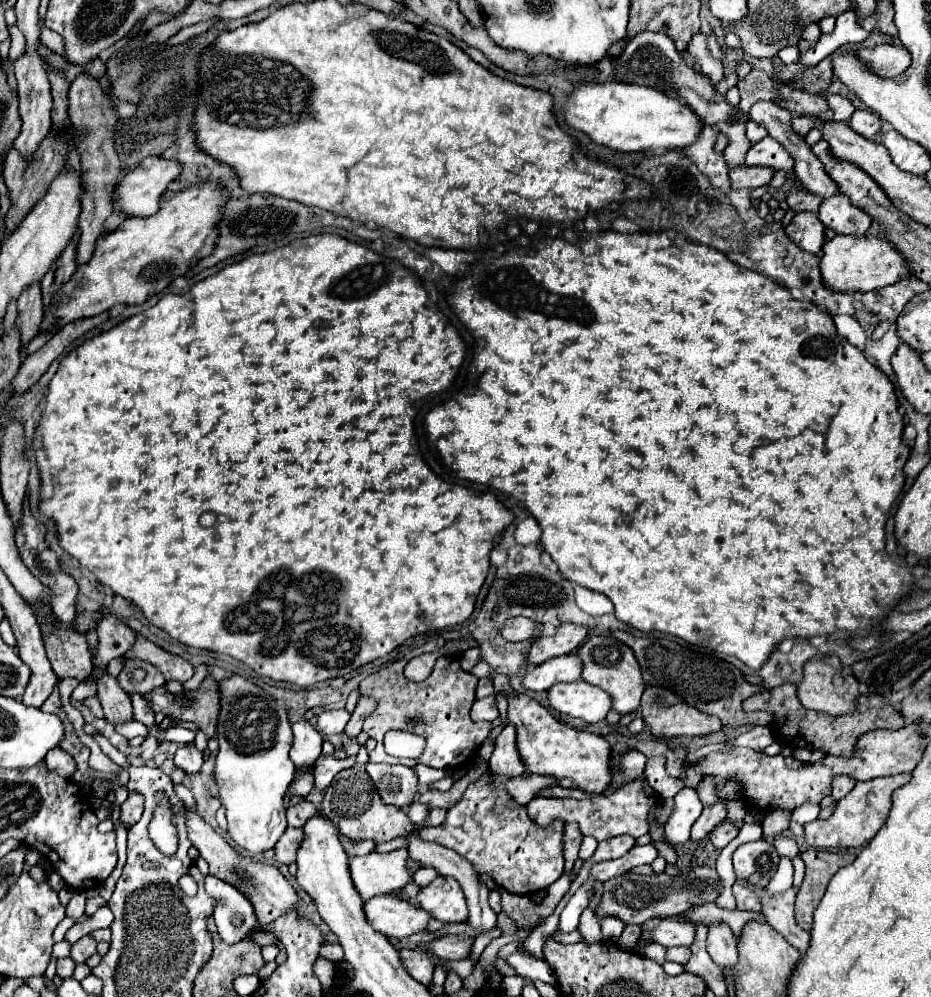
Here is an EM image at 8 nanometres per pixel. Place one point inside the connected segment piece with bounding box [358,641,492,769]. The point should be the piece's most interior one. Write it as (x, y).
(437, 709)

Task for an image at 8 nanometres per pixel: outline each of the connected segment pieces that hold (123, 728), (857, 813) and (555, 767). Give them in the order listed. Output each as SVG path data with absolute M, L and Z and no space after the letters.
M130 719L130 721L126 721L126 723L116 723L114 729L116 729L120 735L124 735L126 739L132 739L132 737L138 737L138 735L146 737L146 733L148 733L146 725L138 723L138 721L134 721L134 719Z
M896 773L896 775L876 777L876 779L870 779L870 781L856 783L856 787L844 799L838 801L834 813L826 821L816 819L816 821L804 825L806 841L814 847L820 847L820 849L862 847L862 845L866 845L878 833L878 829L884 825L884 821L890 813L890 807L892 807L894 789L906 785L910 779L912 779L912 773Z
M514 693L508 697L508 723L518 729L518 751L524 765L538 775L550 775L554 779L572 779L576 787L584 793L602 795L612 785L612 767L610 767L610 743L594 733L576 731L566 723L554 719L540 703L532 697Z

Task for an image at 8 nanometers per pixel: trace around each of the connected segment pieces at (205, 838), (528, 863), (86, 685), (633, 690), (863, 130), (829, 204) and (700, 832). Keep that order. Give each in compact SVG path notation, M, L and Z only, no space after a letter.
M186 809L184 815L186 815L188 839L200 851L200 855L208 861L210 875L216 875L218 879L222 879L222 881L230 883L232 887L236 887L238 891L242 891L248 897L248 901L252 903L254 913L256 913L256 917L258 917L258 921L262 925L274 923L280 915L286 915L288 911L296 911L298 909L298 905L300 905L298 893L292 889L292 885L288 883L288 879L276 867L266 865L266 863L260 863L260 861L256 861L252 857L246 857L246 855L236 853L226 843L226 839L222 835L218 835L202 817L198 817L196 811Z
M488 775L470 783L466 795L448 809L448 815L438 827L420 829L422 839L450 847L458 855L470 859L478 873L488 873L498 887L508 893L528 895L548 889L564 873L562 857L562 823L542 831L526 819L526 807L518 805L508 793L488 787Z
M86 679L86 681L80 681L80 685L74 689L72 693L72 699L76 701L84 701L88 697L94 697L96 695L96 687L94 687L94 681L92 679Z
M596 635L596 637L590 637L582 645L578 655L584 661L582 679L586 683L596 685L596 687L604 689L606 693L610 693L612 711L616 711L620 715L626 715L626 713L634 713L640 707L640 697L644 693L644 681L642 681L640 665L638 665L630 647L626 647L622 641L618 641L612 635L606 635L606 637Z
M860 109L860 111L854 111L854 115L850 117L850 127L858 135L862 135L862 137L872 141L872 139L876 139L876 135L880 131L880 119L874 113Z
M844 193L822 199L818 217L826 227L842 235L864 235L872 223L872 217L856 207Z
M716 803L712 807L704 807L702 815L698 817L698 821L692 827L692 839L694 841L702 841L704 837L708 837L722 821L726 819L726 807L722 803Z

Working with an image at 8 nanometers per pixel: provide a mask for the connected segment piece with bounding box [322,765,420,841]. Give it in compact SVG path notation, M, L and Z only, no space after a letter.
M354 765L354 767L350 767L350 769L344 769L344 771L340 771L340 773L334 777L334 781L326 787L326 795L324 795L324 801L322 801L322 811L324 811L324 815L326 815L328 819L336 821L340 833L342 833L344 837L348 837L350 841L366 841L366 839L390 841L390 839L394 839L394 837L402 837L406 831L420 829L420 827L414 827L414 825L410 823L410 819L406 817L406 813L404 813L402 809L398 809L398 807L386 807L386 805L382 803L382 799L380 799L376 787L374 787L370 775L368 775L366 769L360 767L360 765Z

